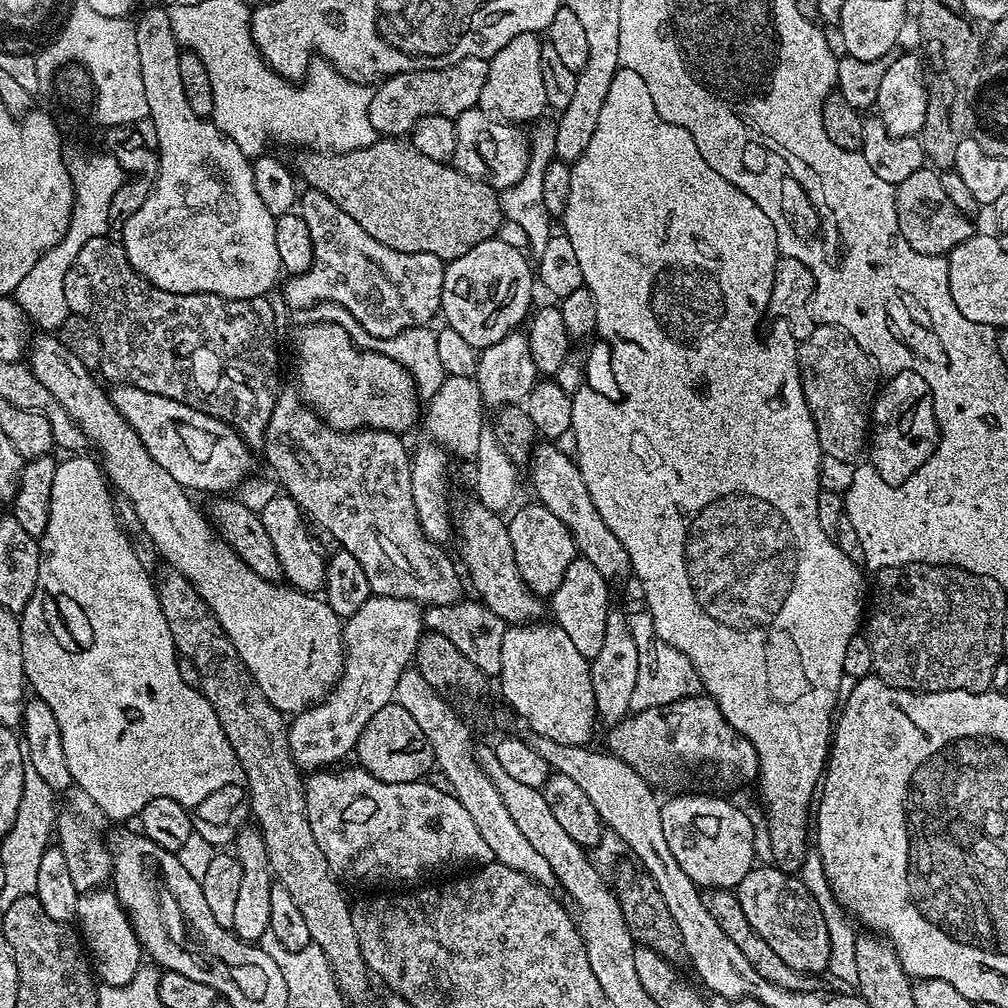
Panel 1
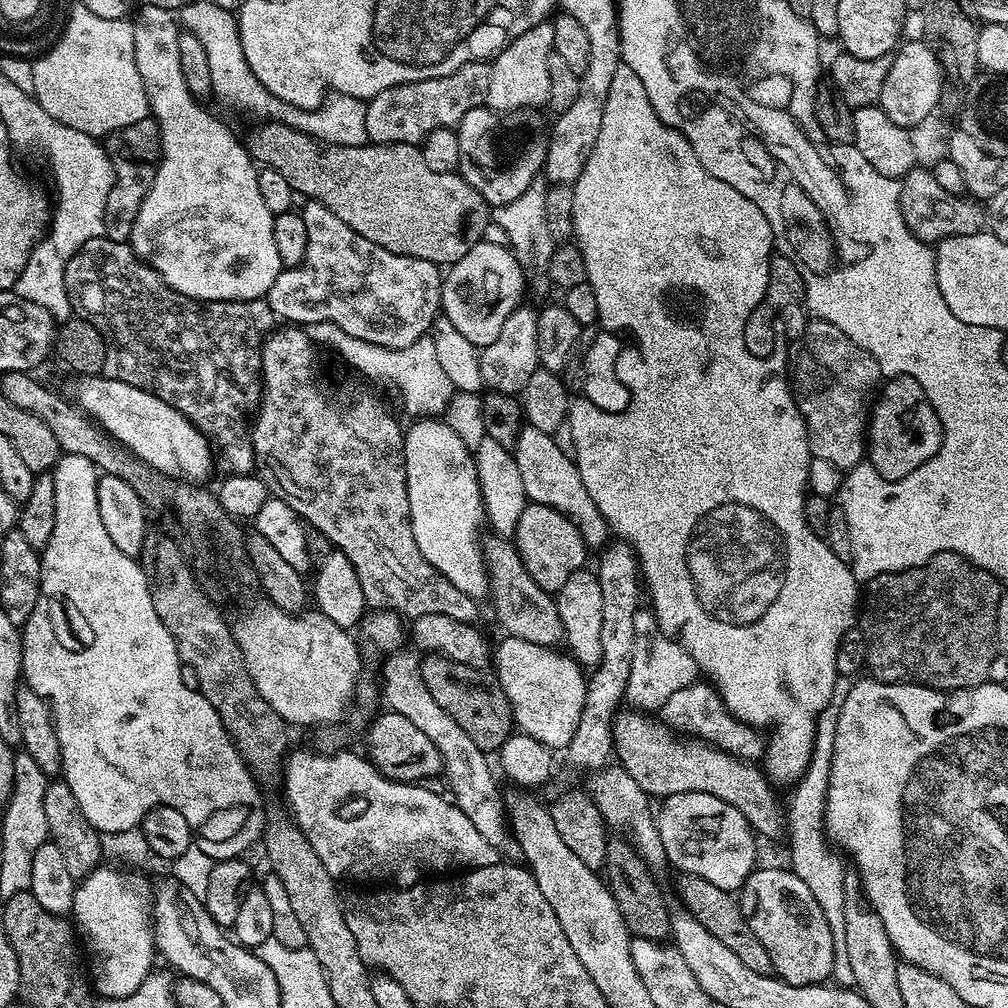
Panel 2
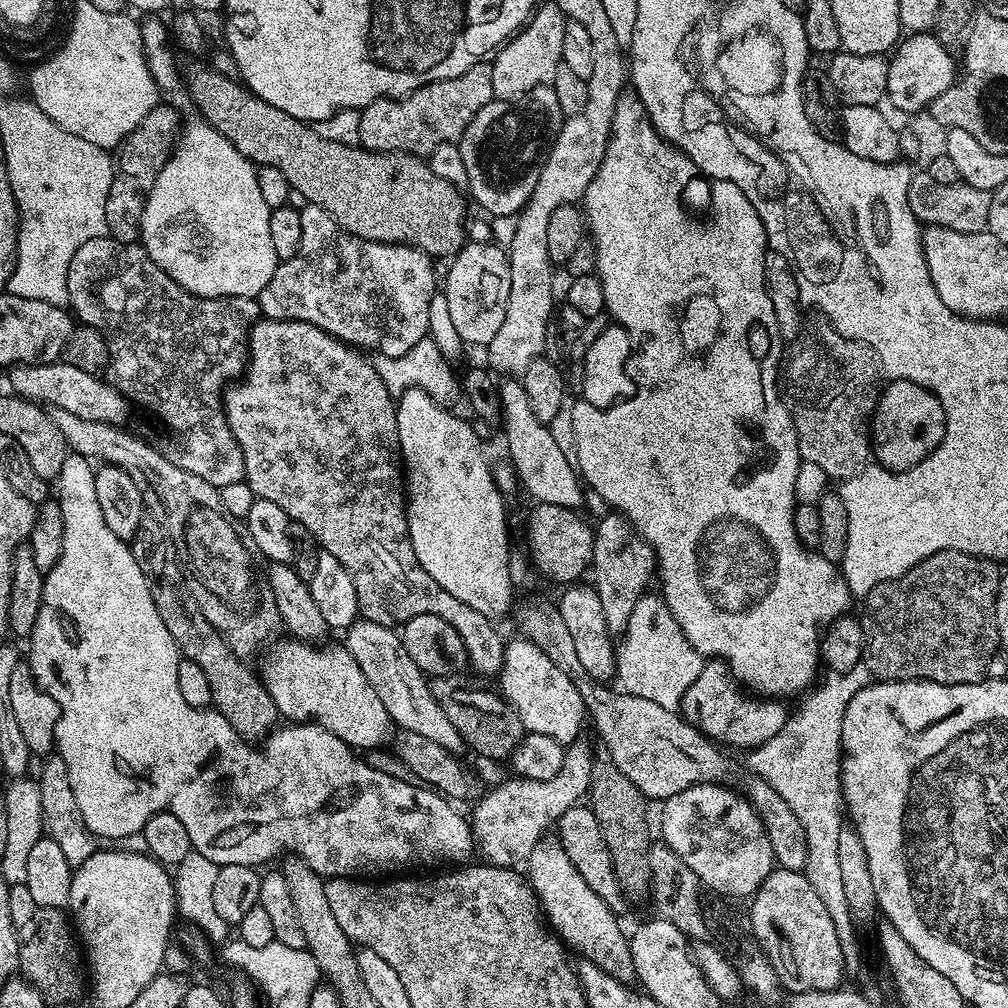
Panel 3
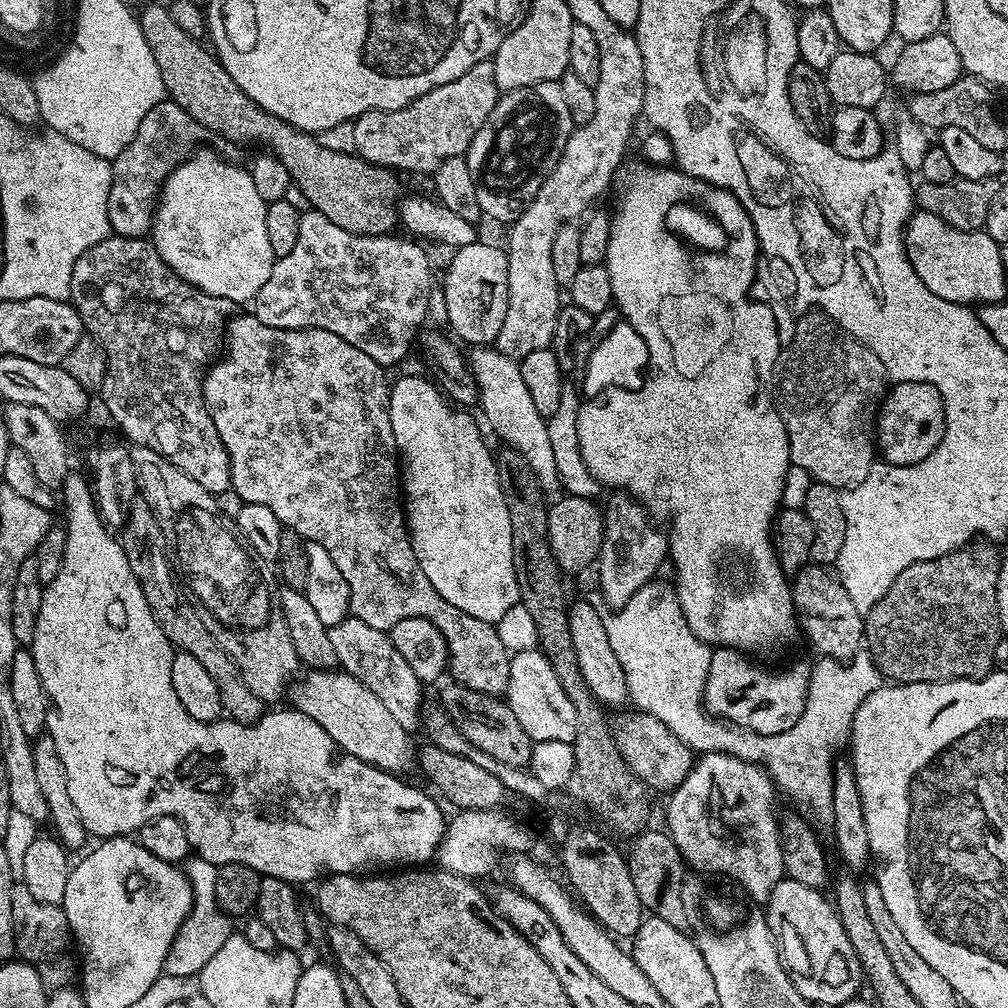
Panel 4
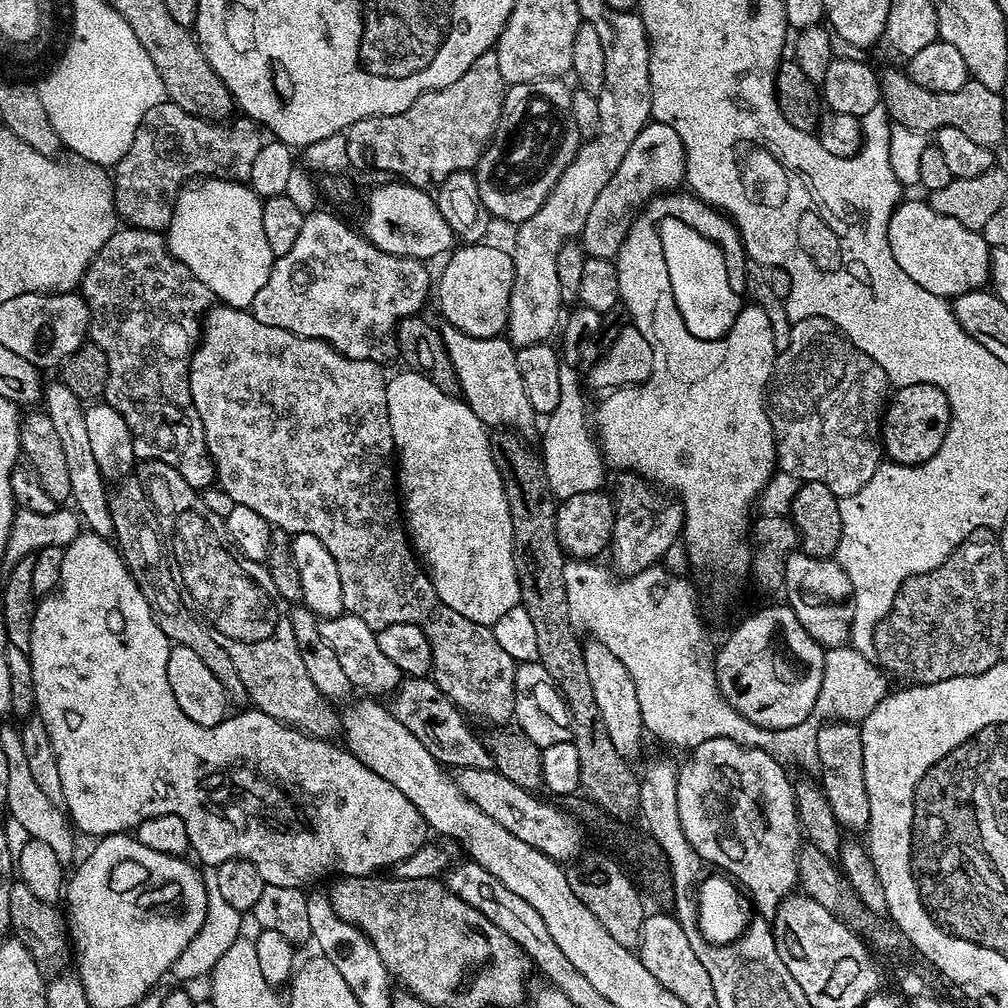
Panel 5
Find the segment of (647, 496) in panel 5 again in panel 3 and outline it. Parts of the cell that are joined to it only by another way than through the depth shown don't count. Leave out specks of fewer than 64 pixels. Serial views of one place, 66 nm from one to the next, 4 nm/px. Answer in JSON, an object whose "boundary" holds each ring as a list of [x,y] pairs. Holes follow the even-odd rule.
{"boundary":[[[609,511],[607,515],[602,517],[600,521],[595,521],[594,524],[594,550],[590,565],[590,580],[602,602],[602,614],[606,617],[608,631],[613,634],[623,634],[628,629],[630,614],[634,614],[634,606],[638,606],[638,602],[649,591],[648,583],[651,580],[653,583],[658,569],[654,550],[632,529],[631,522],[621,516],[619,512]]]}

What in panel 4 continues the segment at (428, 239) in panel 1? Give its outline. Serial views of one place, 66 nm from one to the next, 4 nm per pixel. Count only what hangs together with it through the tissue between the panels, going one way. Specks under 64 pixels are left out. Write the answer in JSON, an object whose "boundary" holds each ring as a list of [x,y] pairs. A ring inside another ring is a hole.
{"boundary":[[[163,3],[146,5],[141,12],[139,10],[138,19],[161,71],[167,95],[182,106],[182,110],[186,110],[205,133],[213,132],[236,144],[261,144],[264,147],[261,149],[276,156],[278,162],[286,166],[295,191],[304,195],[307,207],[330,218],[334,226],[350,230],[350,234],[387,236],[397,227],[402,195],[395,171],[366,162],[351,152],[326,150],[313,133],[298,130],[282,122],[282,118],[274,118],[274,114],[262,110],[262,106],[238,90],[238,82],[226,74],[215,55],[170,18]]]}

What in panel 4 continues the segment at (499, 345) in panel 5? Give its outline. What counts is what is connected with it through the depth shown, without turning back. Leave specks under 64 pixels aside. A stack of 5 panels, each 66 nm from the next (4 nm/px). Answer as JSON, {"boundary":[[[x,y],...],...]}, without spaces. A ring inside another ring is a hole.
{"boundary":[[[476,346],[467,353],[466,359],[472,369],[476,385],[480,391],[479,411],[484,411],[483,423],[493,428],[504,439],[503,443],[513,448],[534,470],[540,483],[540,489],[546,494],[561,491],[558,478],[558,466],[554,466],[554,446],[550,446],[550,430],[548,421],[534,406],[530,394],[526,390],[526,382],[522,382],[522,370],[519,363],[502,354],[495,346]]]}

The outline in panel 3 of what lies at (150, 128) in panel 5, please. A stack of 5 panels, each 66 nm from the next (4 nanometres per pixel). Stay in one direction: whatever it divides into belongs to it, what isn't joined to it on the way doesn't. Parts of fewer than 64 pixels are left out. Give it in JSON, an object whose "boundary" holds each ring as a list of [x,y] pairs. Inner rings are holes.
{"boundary":[[[160,102],[119,145],[118,175],[113,179],[112,189],[106,198],[108,235],[118,242],[139,241],[144,200],[148,196],[148,191],[154,186],[162,166],[166,166],[168,155],[176,146],[176,137],[179,136],[181,127],[182,119],[180,120],[179,114],[170,105]]]}

